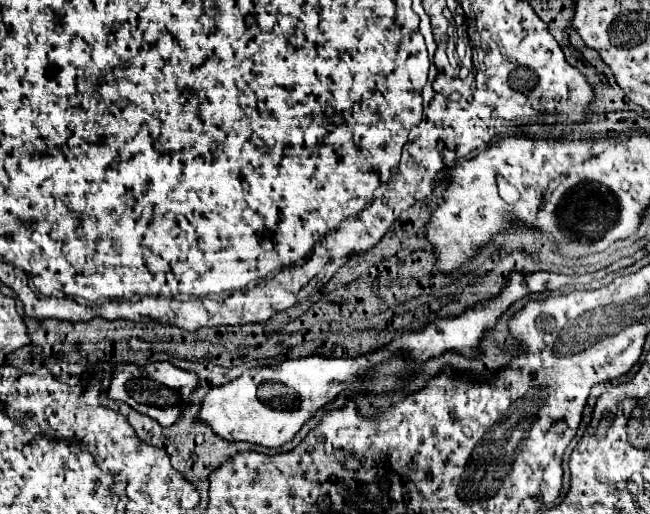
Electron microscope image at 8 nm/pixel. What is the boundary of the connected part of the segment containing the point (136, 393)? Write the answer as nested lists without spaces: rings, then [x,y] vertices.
[[[153,362],[145,368],[139,368],[135,364],[121,364],[115,366],[113,380],[109,386],[109,398],[123,400],[137,412],[157,420],[161,426],[169,426],[179,422],[183,410],[191,404],[191,394],[199,386],[199,382],[201,380],[195,372],[181,370],[171,362]]]

